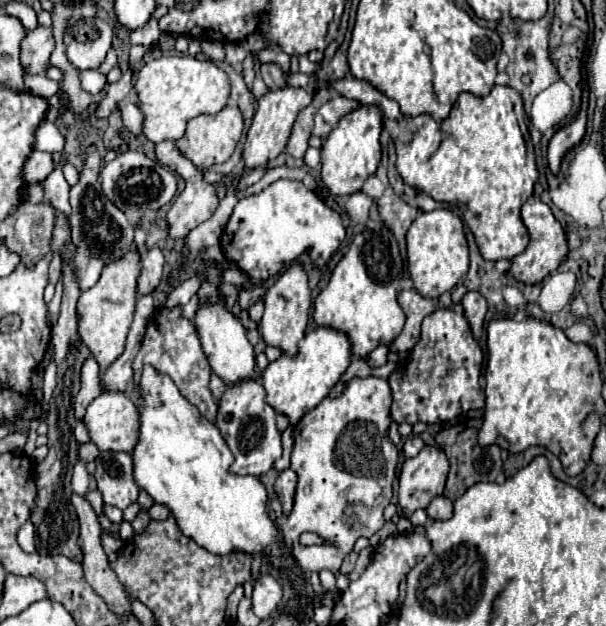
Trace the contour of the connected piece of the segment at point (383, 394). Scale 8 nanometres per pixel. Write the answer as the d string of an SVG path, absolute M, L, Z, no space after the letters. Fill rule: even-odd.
M377 376L353 378L345 384L341 394L337 394L335 398L327 396L325 400L321 400L319 406L307 412L299 420L299 424L295 424L295 430L293 430L295 446L291 454L291 468L299 476L295 506L287 518L281 516L279 520L275 520L275 524L279 526L285 544L291 548L293 558L297 566L301 568L301 572L305 574L321 572L321 570L337 572L343 558L353 550L353 544L357 542L357 538L359 536L371 538L385 524L383 510L393 496L393 478L395 478L395 468L399 460L399 452L389 442L389 436L387 436L387 430L391 424L389 406L391 406L391 388L385 378L377 378ZM357 502L367 508L367 520L355 520L351 518L351 514L347 514L349 506ZM303 532L315 532L321 538L329 540L331 546L303 546L299 542L299 536Z

